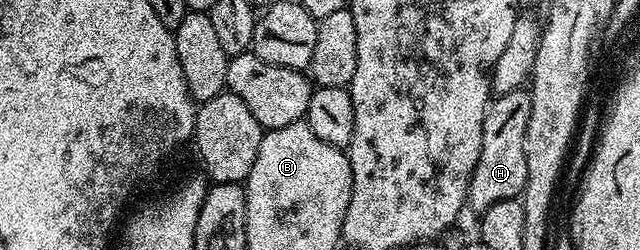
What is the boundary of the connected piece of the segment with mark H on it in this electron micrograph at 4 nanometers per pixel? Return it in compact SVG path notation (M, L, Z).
M529 89L513 90L499 94L486 108L484 136L480 148L480 160L472 172L466 200L469 209L481 212L500 204L500 200L518 198L528 180L528 160L524 156L524 132L528 132L528 116L532 112Z

